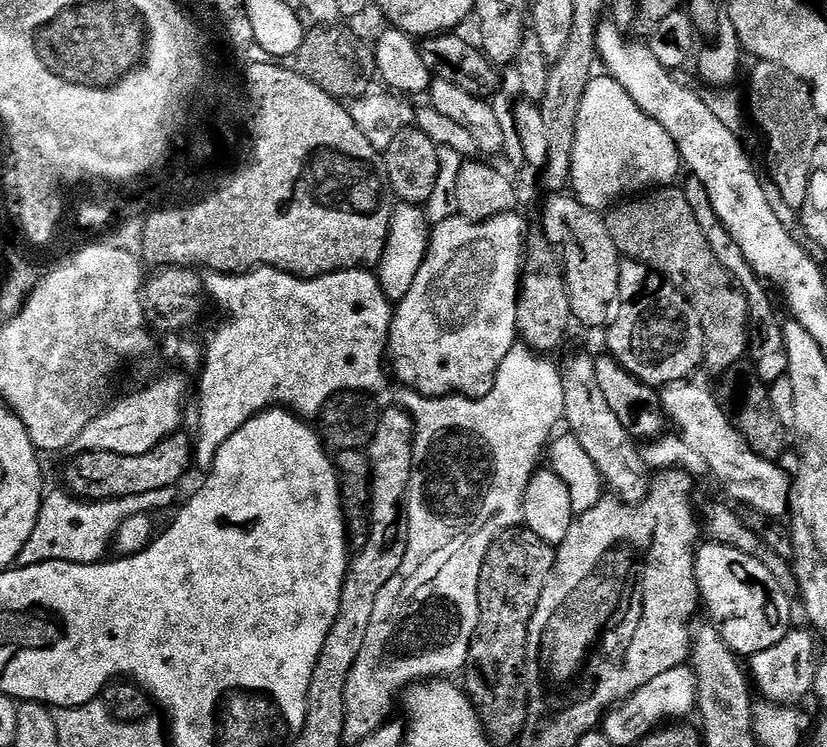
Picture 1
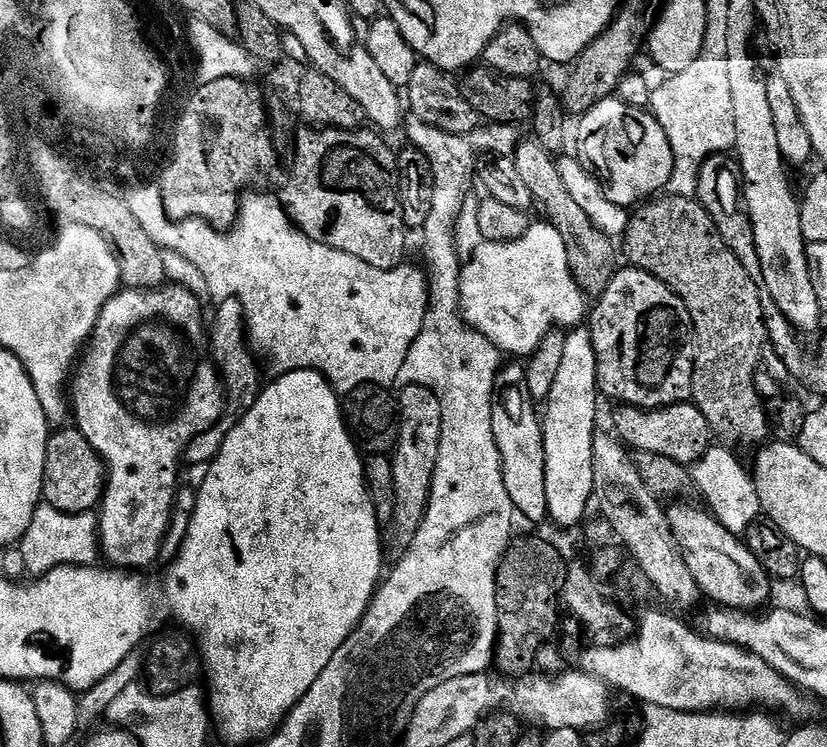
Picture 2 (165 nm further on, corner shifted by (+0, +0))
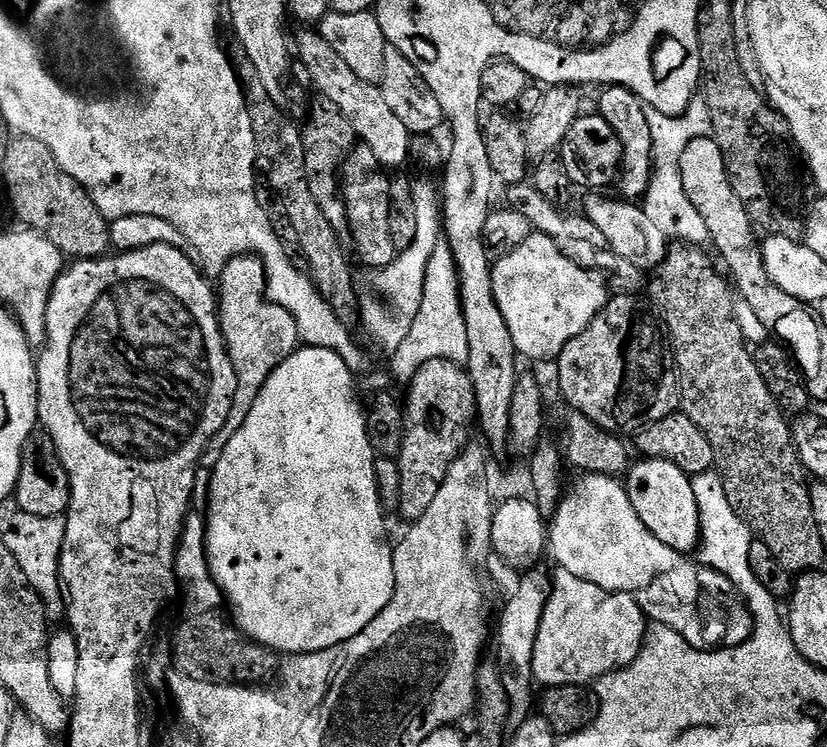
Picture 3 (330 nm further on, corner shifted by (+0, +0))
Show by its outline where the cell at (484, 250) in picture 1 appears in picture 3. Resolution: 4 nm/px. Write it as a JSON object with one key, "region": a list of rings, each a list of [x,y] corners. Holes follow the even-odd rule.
{"region":[[[534,234],[530,238],[526,238],[526,242],[522,242],[522,246],[518,246],[513,252],[503,253],[499,257],[500,261],[495,261],[492,264],[492,289],[494,290],[494,298],[496,299],[496,305],[498,310],[502,310],[502,318],[506,318],[506,326],[510,326],[510,338],[514,338],[514,346],[517,353],[521,357],[524,356],[528,360],[552,360],[555,361],[559,357],[560,351],[569,344],[578,334],[582,334],[582,330],[586,330],[586,326],[590,326],[590,322],[594,317],[602,311],[605,304],[610,299],[610,288],[607,283],[604,284],[599,275],[592,271],[583,269],[582,266],[575,265],[574,262],[566,258],[562,254],[562,250],[557,246],[556,242],[550,237],[546,237],[541,234]]]}

